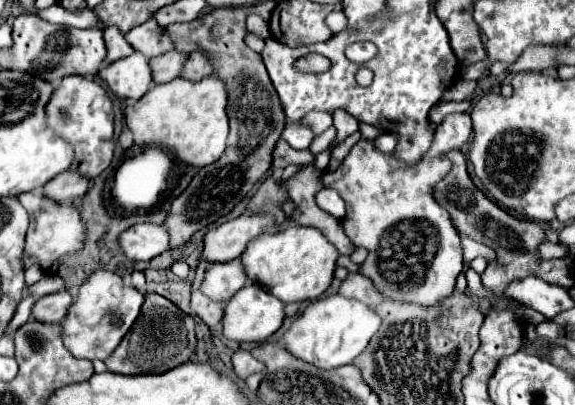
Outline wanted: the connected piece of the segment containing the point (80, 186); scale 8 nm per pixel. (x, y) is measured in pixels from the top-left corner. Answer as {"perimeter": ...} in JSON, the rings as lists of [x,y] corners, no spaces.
{"perimeter":[[[61,172],[57,174],[53,180],[49,180],[43,186],[43,192],[47,194],[47,198],[53,198],[53,202],[73,202],[75,198],[81,198],[89,188],[89,178],[81,176],[79,172]]]}

